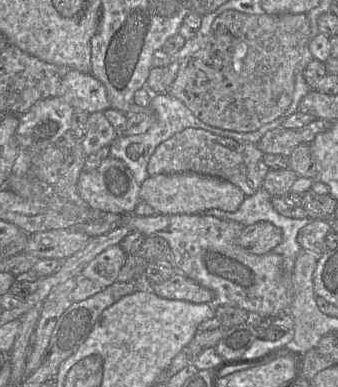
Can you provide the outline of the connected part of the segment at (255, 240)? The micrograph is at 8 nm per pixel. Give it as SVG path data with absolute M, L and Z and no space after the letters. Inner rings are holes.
M269 222L246 226L238 237L238 244L256 255L271 252L281 241L281 229Z

